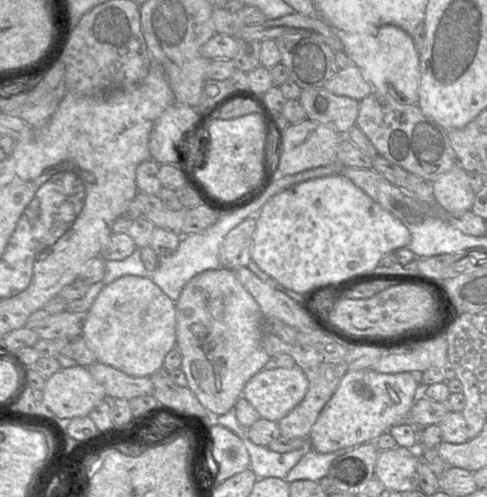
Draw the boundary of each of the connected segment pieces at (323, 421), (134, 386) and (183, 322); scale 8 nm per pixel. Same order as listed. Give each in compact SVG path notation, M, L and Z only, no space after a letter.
M347 371L313 425L308 446L319 453L331 453L375 442L380 435L407 419L419 395L420 385L410 372Z
M95 362L87 368L103 385L108 400L131 400L153 393L153 383L150 377L132 377L100 362Z
M220 267L195 275L182 289L175 310L176 347L182 355L180 368L186 375L188 387L211 416L227 414L242 396L246 383L262 371L270 359L261 343L261 309L234 272Z

